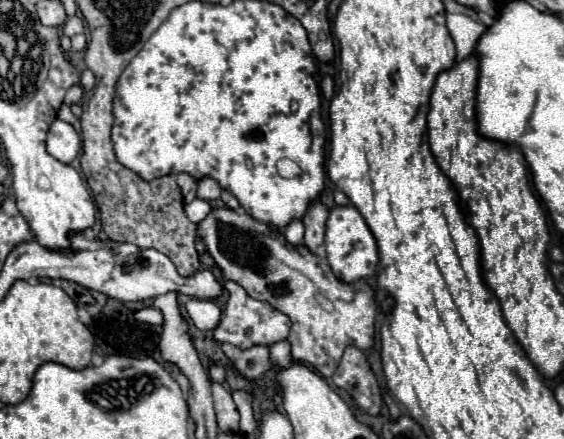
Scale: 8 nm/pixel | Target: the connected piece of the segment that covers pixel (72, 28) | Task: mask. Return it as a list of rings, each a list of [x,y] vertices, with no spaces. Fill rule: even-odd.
[[[68,17],[66,23],[64,23],[64,27],[62,27],[62,33],[68,35],[68,37],[74,37],[74,35],[78,35],[82,31],[84,31],[84,25],[82,25],[80,17]]]

